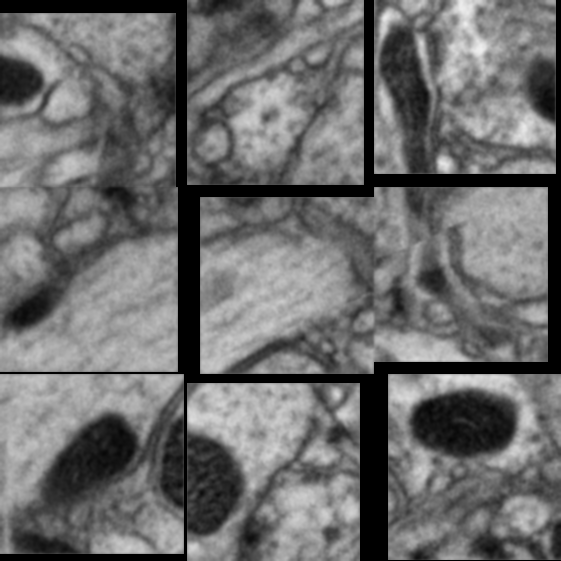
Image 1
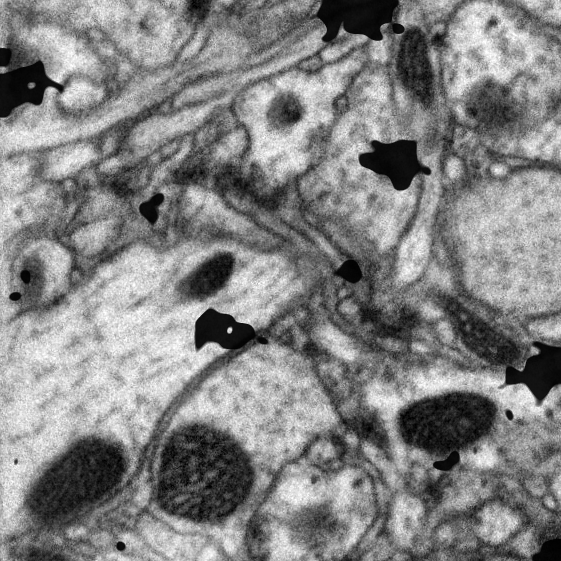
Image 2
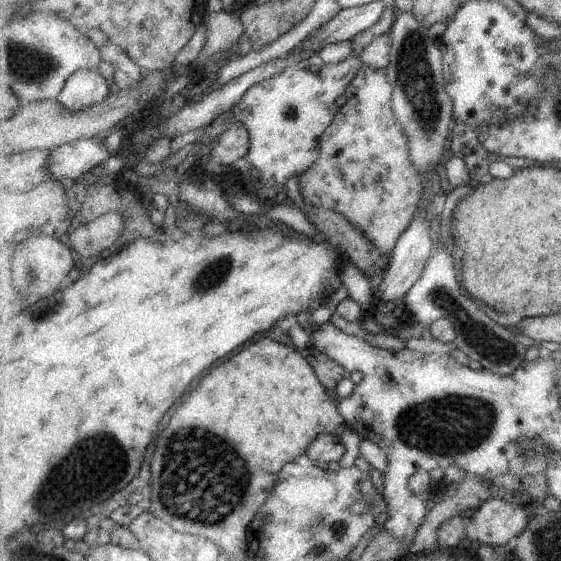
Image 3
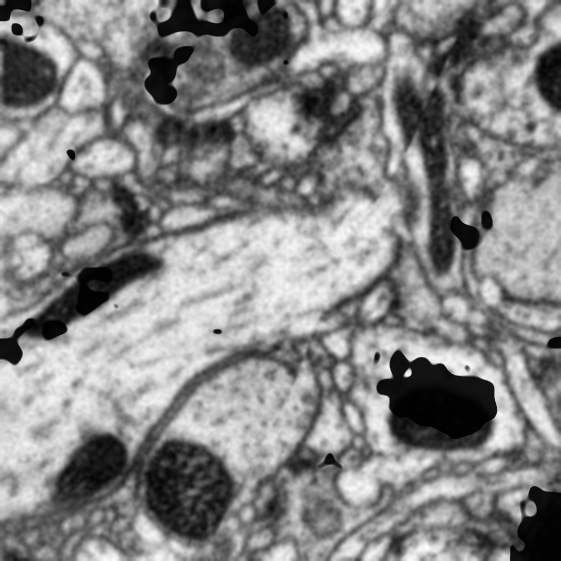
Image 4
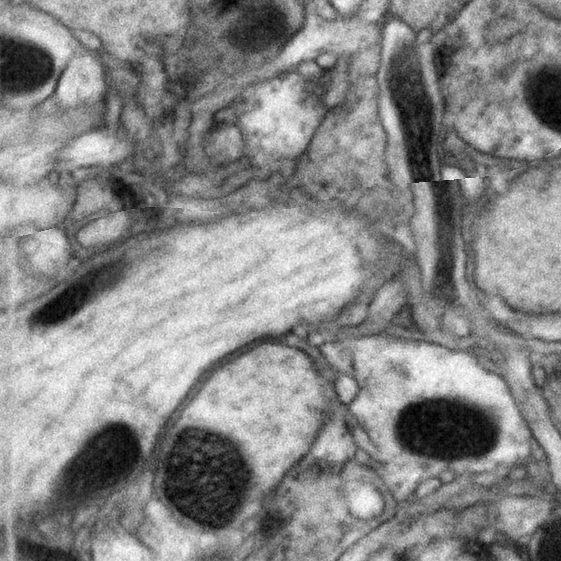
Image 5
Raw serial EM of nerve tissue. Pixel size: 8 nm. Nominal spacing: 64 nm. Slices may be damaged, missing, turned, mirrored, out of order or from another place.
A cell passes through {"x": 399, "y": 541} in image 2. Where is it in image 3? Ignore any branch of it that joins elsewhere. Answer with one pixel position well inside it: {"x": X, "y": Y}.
{"x": 427, "y": 411}

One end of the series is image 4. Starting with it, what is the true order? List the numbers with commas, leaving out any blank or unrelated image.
4, 5, 1, 3, 2

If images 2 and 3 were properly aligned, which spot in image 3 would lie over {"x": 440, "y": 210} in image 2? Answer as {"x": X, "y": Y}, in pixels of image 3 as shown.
{"x": 440, "y": 210}

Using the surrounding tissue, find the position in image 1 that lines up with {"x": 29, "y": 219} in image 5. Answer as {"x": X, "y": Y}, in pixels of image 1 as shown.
{"x": 20, "y": 218}

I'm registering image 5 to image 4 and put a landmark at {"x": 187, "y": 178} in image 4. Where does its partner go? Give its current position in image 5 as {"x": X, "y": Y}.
{"x": 185, "y": 168}

